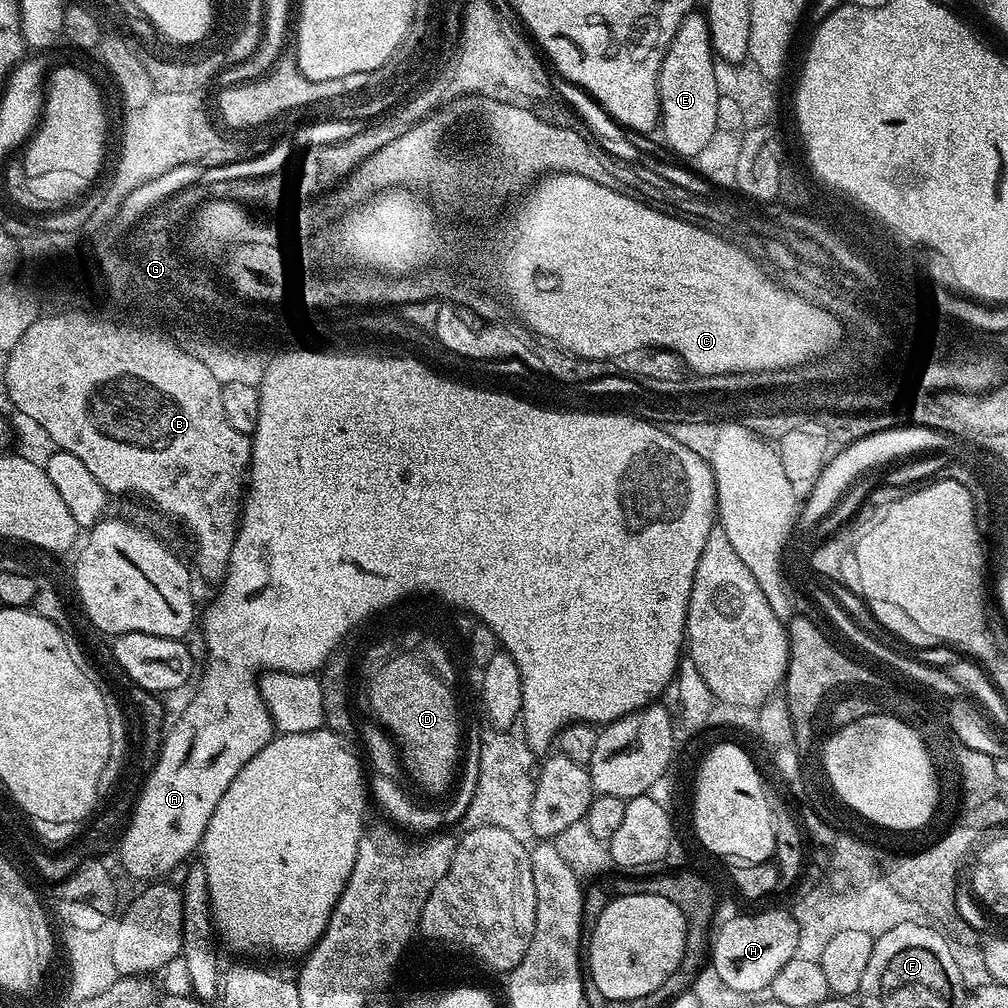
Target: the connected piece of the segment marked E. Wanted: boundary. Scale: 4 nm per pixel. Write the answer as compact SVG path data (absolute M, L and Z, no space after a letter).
M699 11L688 13L674 38L660 67L656 89L660 95L659 131L664 131L664 140L680 156L696 158L718 131L720 120L721 81L716 81L717 61L714 59L708 19Z

